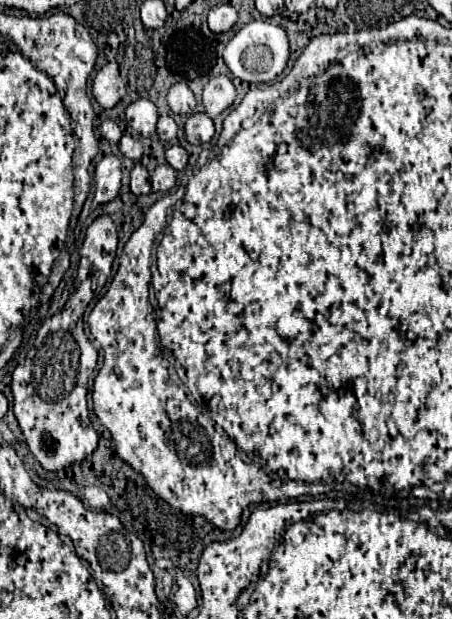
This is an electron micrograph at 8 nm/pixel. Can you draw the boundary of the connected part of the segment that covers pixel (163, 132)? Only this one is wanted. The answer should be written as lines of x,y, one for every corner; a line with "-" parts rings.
161,115
157,123
157,135
161,141
171,141
177,135
177,125
169,115

